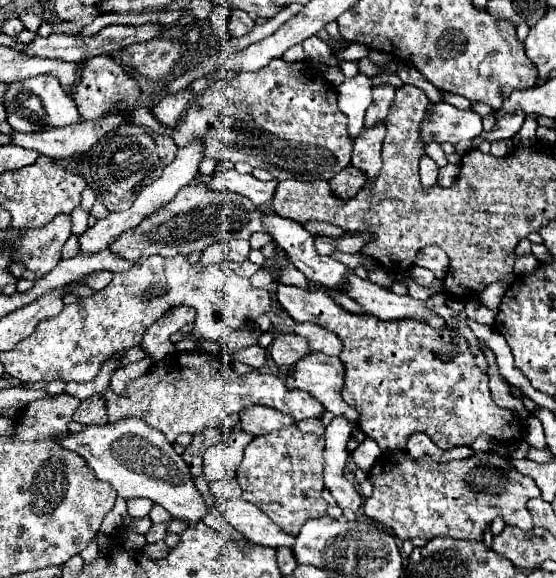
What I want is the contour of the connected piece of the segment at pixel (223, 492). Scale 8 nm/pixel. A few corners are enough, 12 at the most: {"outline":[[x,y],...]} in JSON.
{"outline":[[236,480],[210,482],[214,498],[240,498]]}

